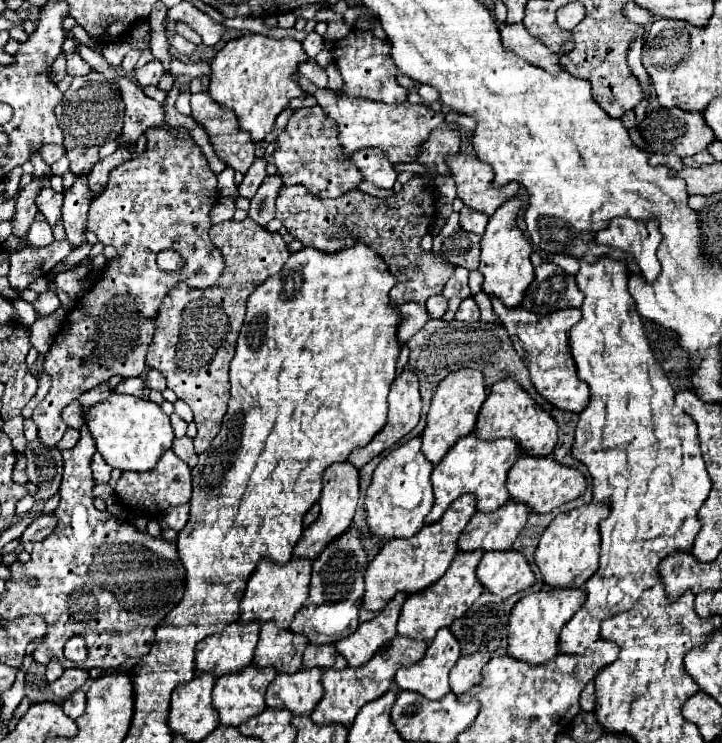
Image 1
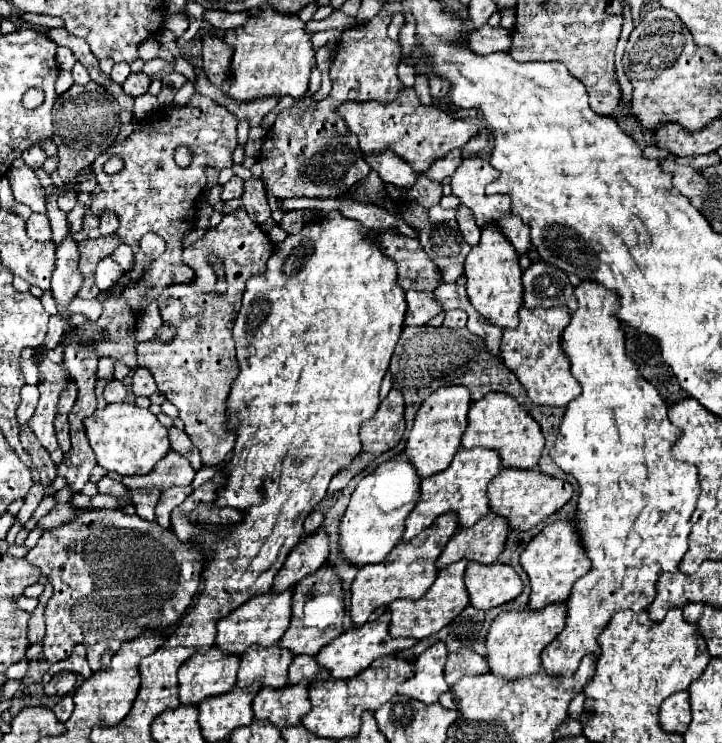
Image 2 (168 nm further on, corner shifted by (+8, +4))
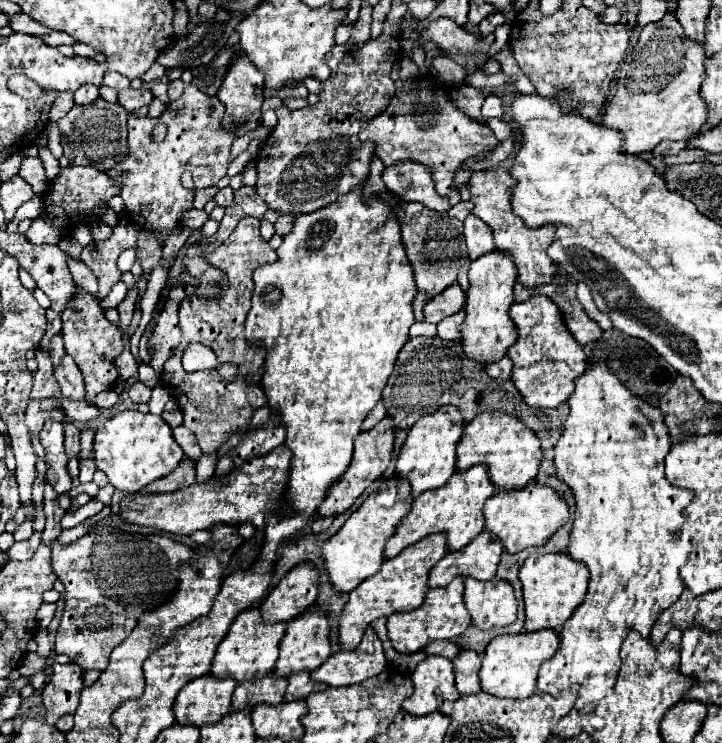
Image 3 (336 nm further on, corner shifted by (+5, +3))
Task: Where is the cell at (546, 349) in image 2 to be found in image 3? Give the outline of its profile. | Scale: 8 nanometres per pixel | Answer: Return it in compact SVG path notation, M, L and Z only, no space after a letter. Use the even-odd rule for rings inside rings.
M532 295L528 301L512 305L510 317L518 331L516 343L508 349L508 357L514 363L510 379L522 399L530 407L558 407L560 403L566 403L574 393L574 379L578 379L586 369L588 357L584 347L572 339L560 309L556 309L548 297Z

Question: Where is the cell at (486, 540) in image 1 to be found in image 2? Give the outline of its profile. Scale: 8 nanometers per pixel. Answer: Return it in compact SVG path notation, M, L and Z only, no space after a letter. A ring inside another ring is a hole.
M493 512L483 516L471 528L459 528L437 558L437 568L445 568L461 558L483 564L495 562L505 548L507 532L509 522L505 522L505 518L497 518Z

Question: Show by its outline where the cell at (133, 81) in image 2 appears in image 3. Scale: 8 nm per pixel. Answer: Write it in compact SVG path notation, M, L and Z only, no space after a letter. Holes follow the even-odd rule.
M124 89L118 91L118 103L128 111L134 113L146 105L150 105L152 93L148 89Z

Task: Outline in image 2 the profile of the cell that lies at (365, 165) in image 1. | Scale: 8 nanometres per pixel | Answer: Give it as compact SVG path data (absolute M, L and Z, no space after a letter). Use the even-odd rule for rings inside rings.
M385 150L381 154L365 154L365 162L369 162L371 170L375 170L383 182L391 182L403 188L415 184L417 174L411 170L411 166L405 160L401 160L391 150Z

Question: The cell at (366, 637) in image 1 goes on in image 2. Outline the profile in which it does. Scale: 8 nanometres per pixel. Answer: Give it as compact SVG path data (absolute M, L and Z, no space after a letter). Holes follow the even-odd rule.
M389 610L383 612L377 620L373 622L365 622L359 628L349 628L345 630L337 640L333 640L329 646L325 646L325 650L321 650L321 654L317 654L317 662L327 668L331 672L333 678L351 678L355 674L359 674L361 670L365 670L373 658L379 658L383 654L391 654L391 652L399 652L403 648L411 648L415 642L409 642L407 638L395 640L389 634Z

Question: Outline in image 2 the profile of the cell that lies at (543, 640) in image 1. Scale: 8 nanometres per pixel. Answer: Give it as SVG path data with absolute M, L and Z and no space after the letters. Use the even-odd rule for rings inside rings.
M555 602L541 610L507 610L501 612L487 634L487 662L493 674L499 674L507 680L515 680L517 676L537 674L541 670L541 652L543 648L563 630L567 618L567 604Z

